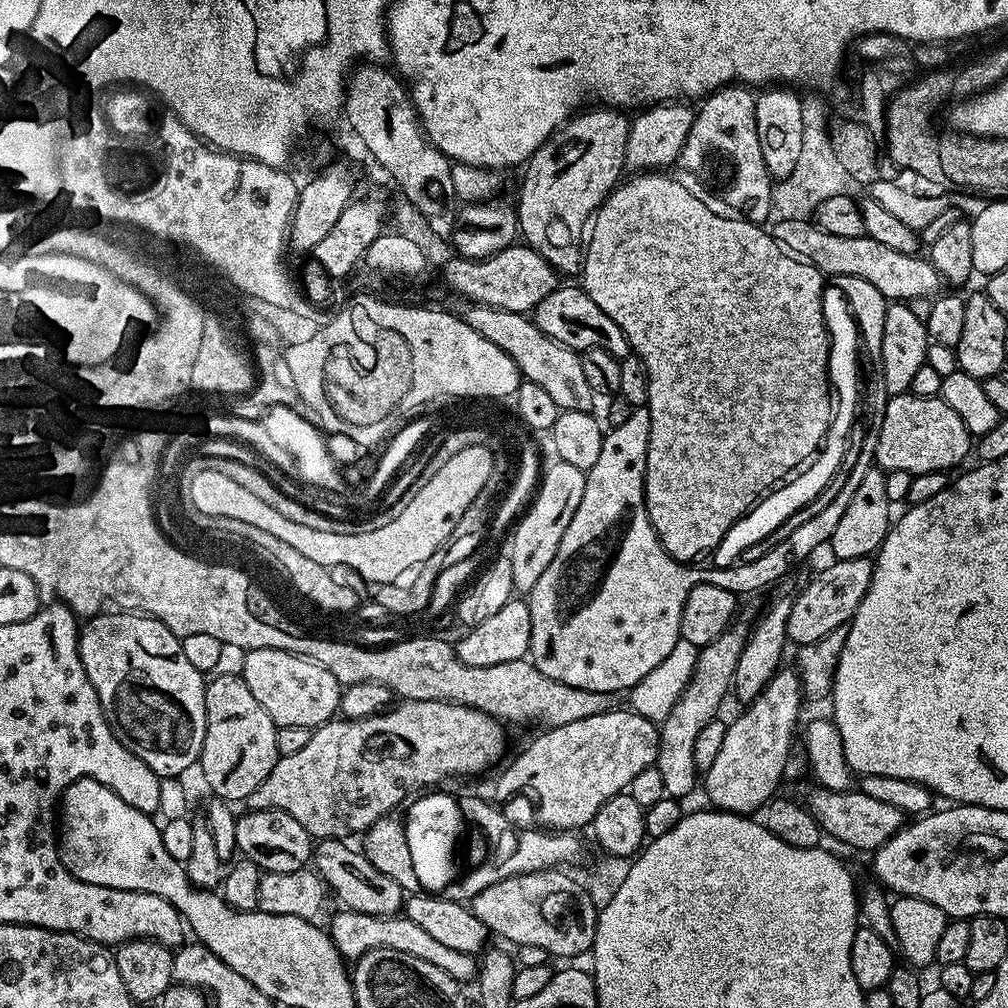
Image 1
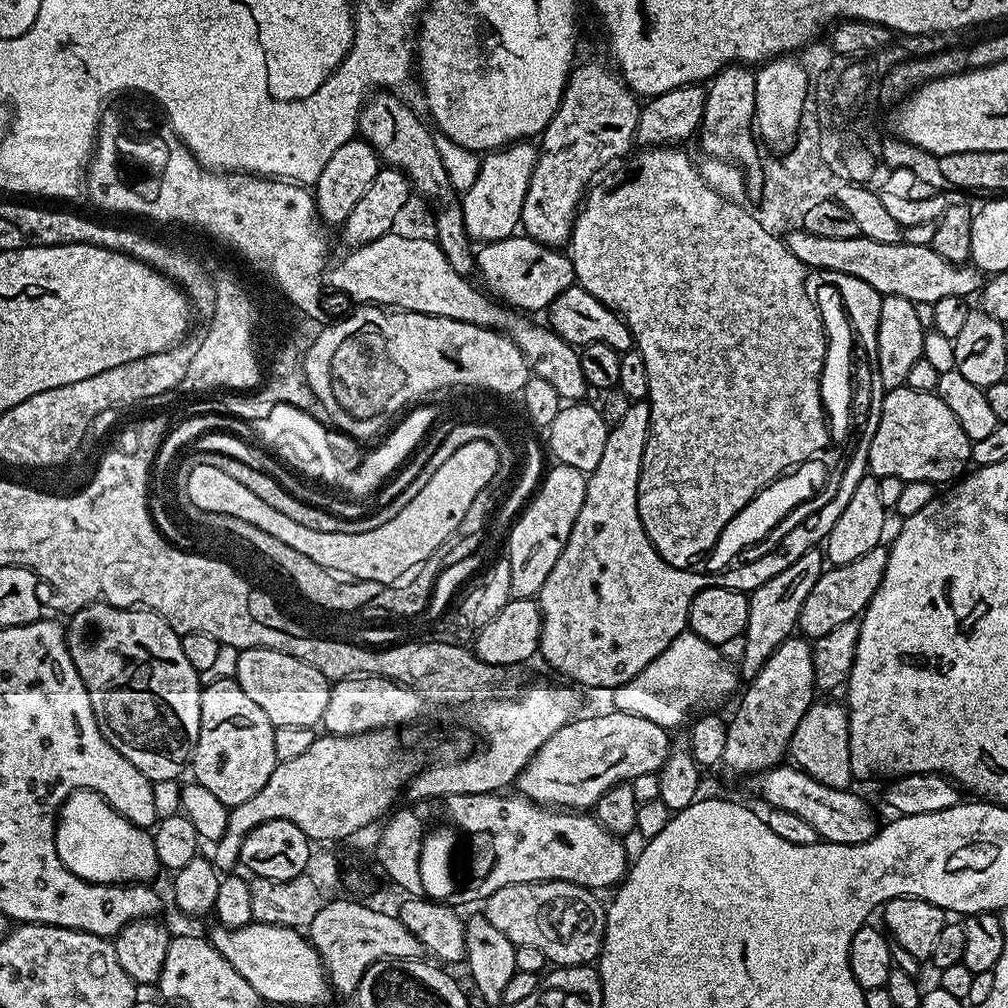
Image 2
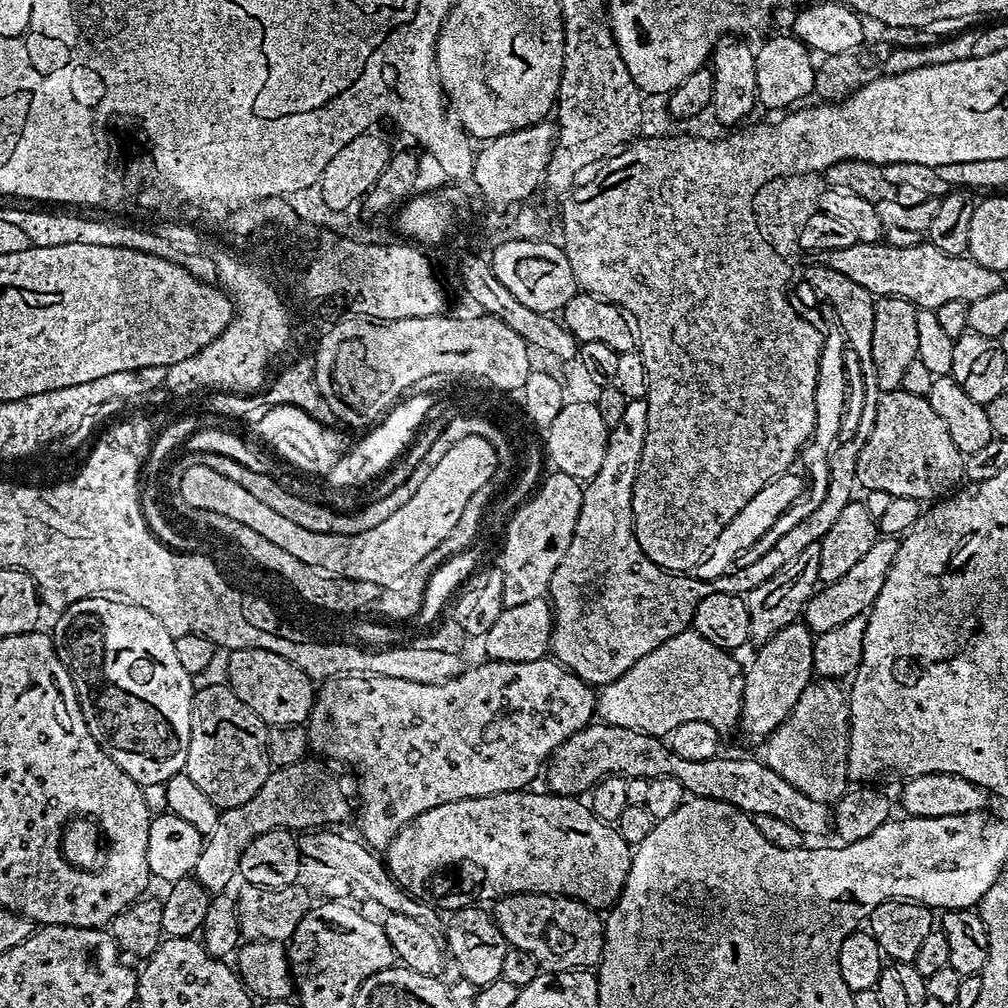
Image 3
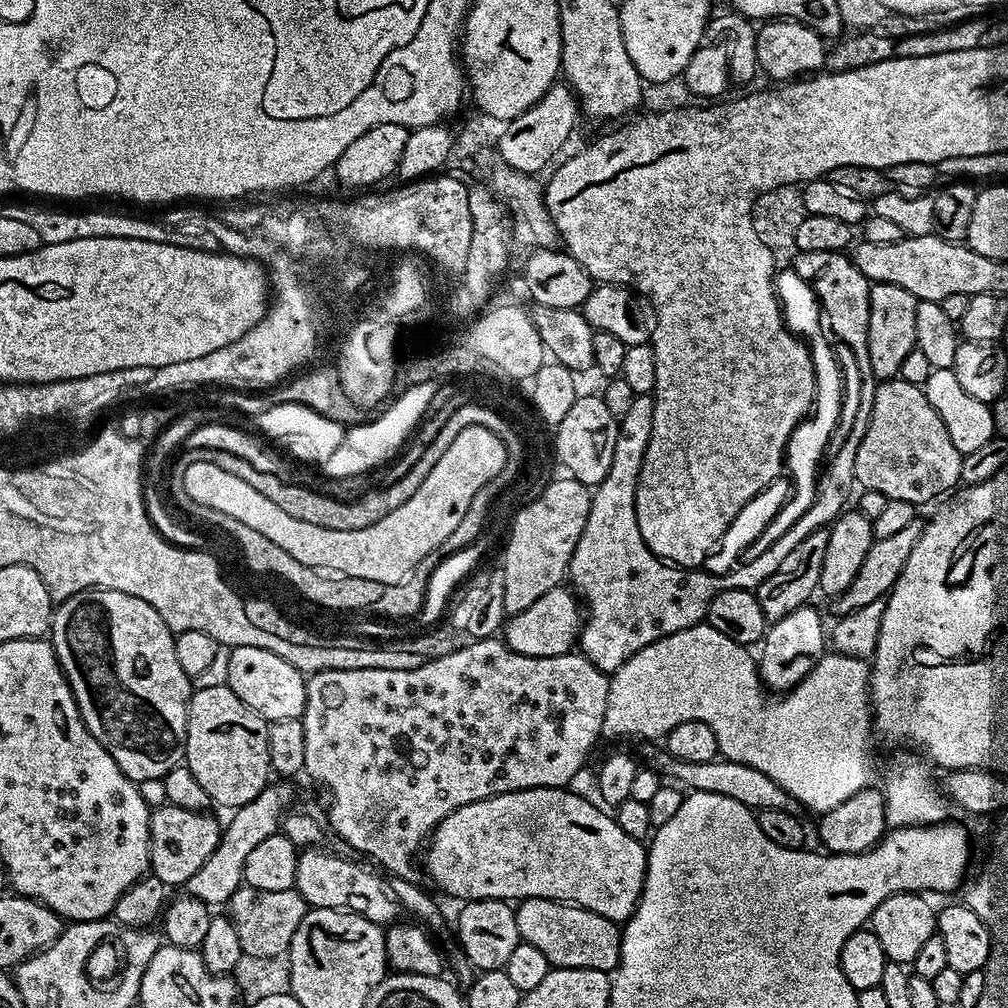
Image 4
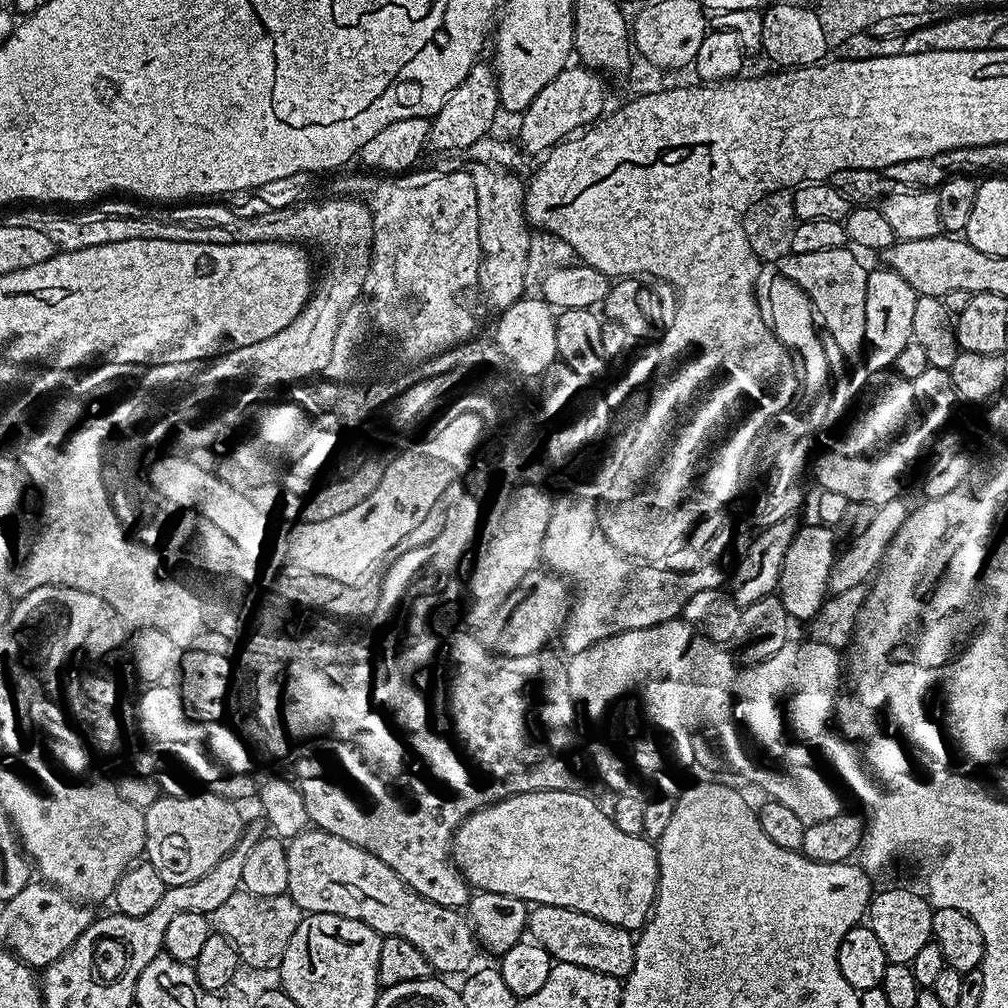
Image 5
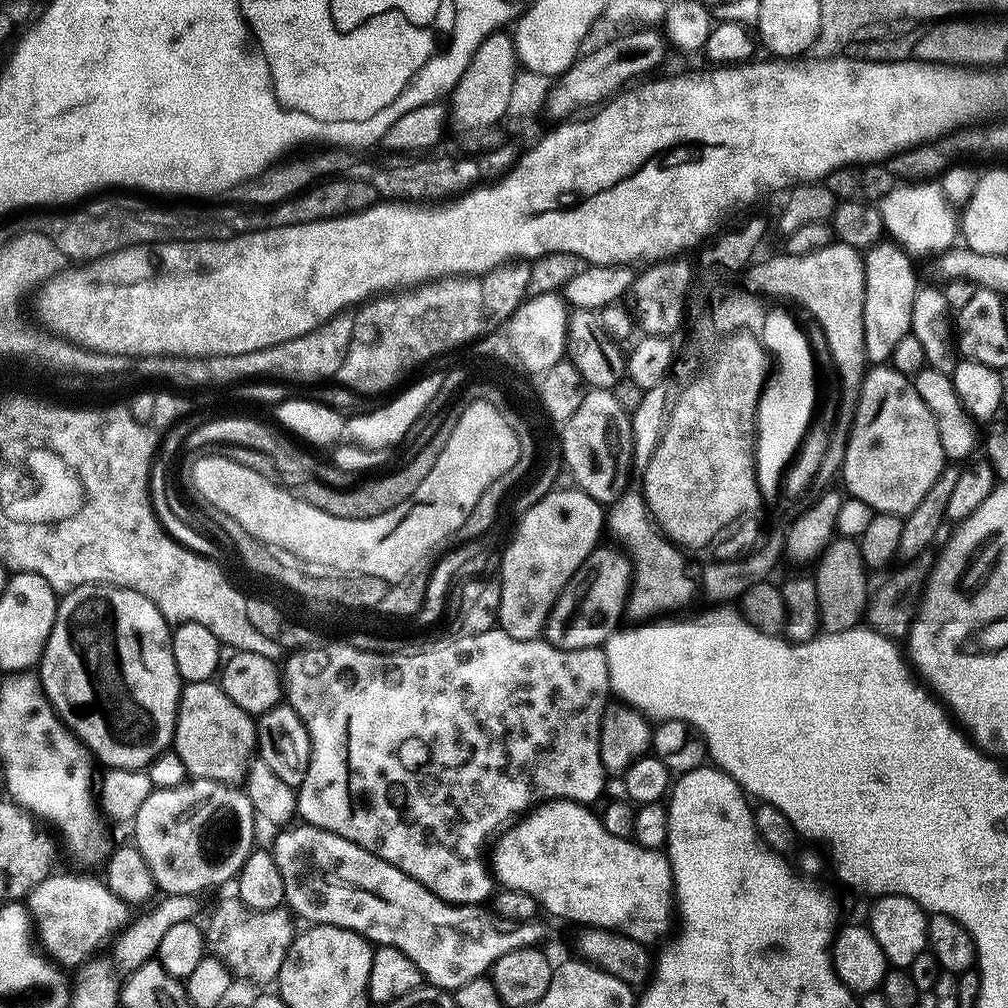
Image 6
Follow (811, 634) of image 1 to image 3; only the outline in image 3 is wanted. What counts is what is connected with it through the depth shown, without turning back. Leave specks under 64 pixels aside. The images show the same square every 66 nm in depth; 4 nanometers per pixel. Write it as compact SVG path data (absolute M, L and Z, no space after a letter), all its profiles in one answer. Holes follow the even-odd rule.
M881 535L870 546L870 551L855 564L838 582L830 582L823 585L804 607L803 623L807 624L813 633L819 634L826 630L834 630L841 622L847 622L849 618L858 618L865 615L871 609L872 604L882 594L882 586L886 586L886 576L890 574L890 566L894 566L894 560L898 558L900 540L895 536Z

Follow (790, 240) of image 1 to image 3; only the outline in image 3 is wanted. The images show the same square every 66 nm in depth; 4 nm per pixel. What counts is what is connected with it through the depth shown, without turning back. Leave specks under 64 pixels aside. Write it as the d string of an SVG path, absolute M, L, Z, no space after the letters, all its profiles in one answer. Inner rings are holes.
M885 242L879 244L862 244L834 248L823 253L822 264L825 268L833 268L838 274L846 274L852 282L873 296L897 296L906 298L916 305L917 309L935 310L942 302L951 302L954 298L962 298L969 302L983 298L986 294L994 294L994 290L1005 287L1005 273L995 272L990 266L982 266L965 254L942 254L927 242L914 246L894 246Z

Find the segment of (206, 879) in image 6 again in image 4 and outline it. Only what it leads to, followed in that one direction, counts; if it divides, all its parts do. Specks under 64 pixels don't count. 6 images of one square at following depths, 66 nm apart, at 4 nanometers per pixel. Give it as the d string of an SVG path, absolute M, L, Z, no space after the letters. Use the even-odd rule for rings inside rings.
M175 806L157 807L151 813L150 872L165 886L187 885L188 879L198 870L202 870L206 858L210 858L210 854L218 846L222 824L208 815L207 811L191 812Z

